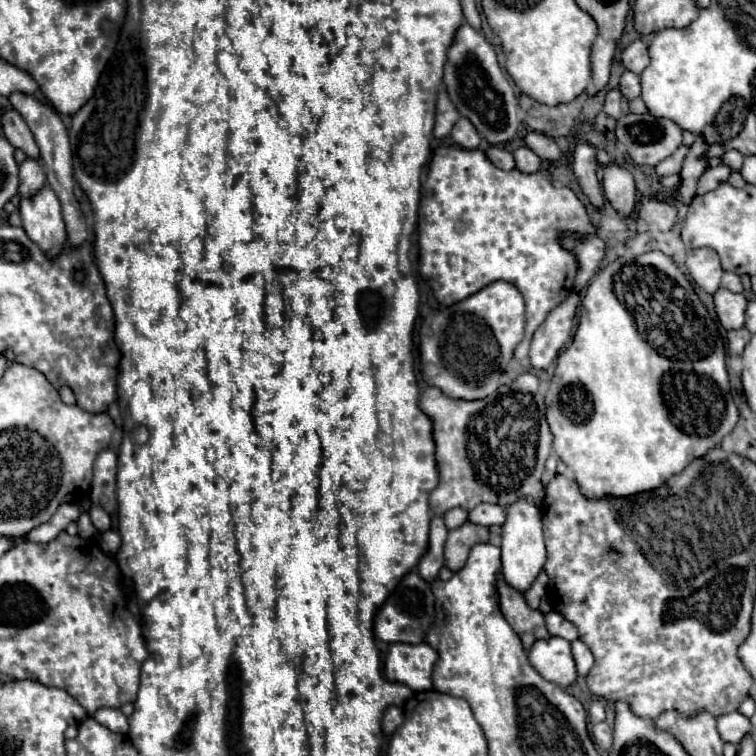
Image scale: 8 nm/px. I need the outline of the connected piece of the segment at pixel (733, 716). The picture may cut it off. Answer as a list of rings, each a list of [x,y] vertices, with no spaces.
[[[738,711],[720,715],[718,717],[718,733],[724,741],[738,745],[742,741],[742,737],[750,733],[750,721],[744,715],[740,715]]]

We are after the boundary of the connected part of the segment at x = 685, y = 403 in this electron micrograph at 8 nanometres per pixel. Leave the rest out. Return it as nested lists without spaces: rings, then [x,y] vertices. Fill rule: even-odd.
[[[668,255],[646,257],[646,265],[654,265],[654,269],[636,265],[634,259],[622,265],[622,259],[618,259],[604,267],[588,285],[574,341],[558,357],[546,393],[546,419],[554,433],[554,453],[572,469],[574,481],[578,481],[580,493],[588,501],[598,501],[598,497],[630,497],[666,485],[690,461],[704,457],[720,445],[738,421],[724,363],[724,343],[716,323]],[[628,265],[636,267],[636,271],[626,275],[626,301],[622,303],[634,305],[634,317],[614,295],[614,289],[618,289],[614,275],[618,275],[618,269],[622,273]]]

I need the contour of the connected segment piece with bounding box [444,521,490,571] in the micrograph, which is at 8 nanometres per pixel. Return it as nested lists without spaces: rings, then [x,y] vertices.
[[[464,523],[458,529],[448,531],[448,539],[444,545],[444,565],[452,571],[458,571],[464,567],[468,553],[472,549],[472,545],[476,543],[484,543],[490,541],[488,537],[488,527],[482,525],[474,525],[474,523]]]

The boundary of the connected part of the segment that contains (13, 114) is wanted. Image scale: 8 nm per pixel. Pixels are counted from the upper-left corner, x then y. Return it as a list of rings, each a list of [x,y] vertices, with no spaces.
[[[6,111],[2,115],[2,131],[6,133],[6,139],[16,147],[22,149],[26,153],[26,157],[40,161],[38,157],[38,145],[28,129],[28,125],[24,123],[24,119],[20,117],[18,111]]]

